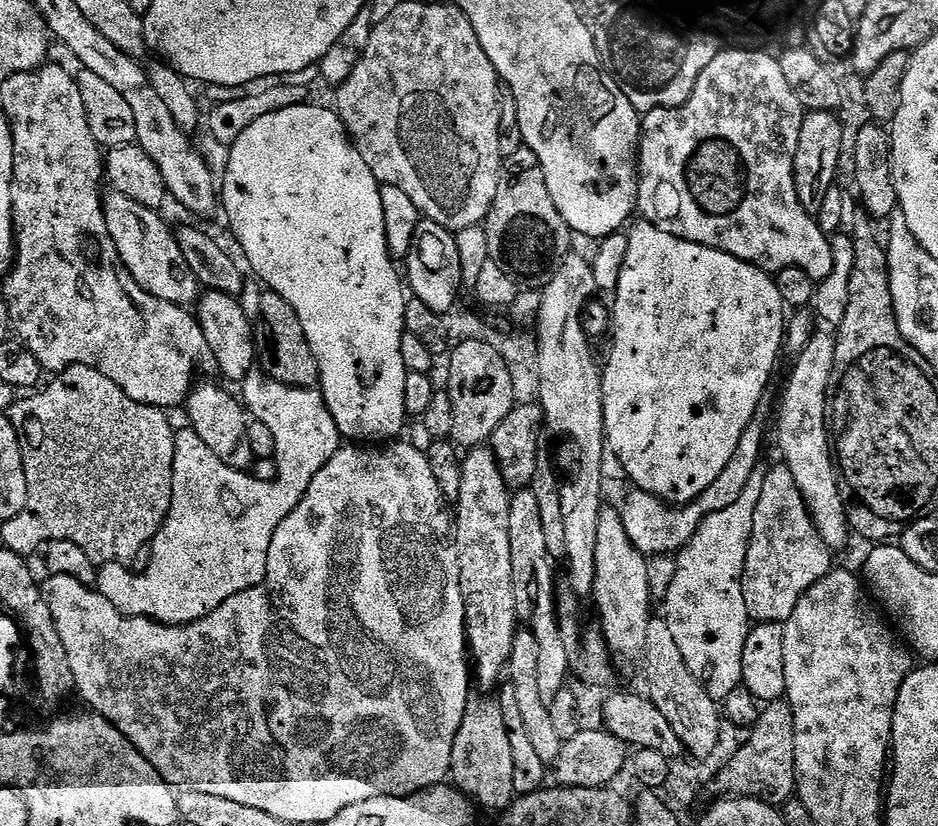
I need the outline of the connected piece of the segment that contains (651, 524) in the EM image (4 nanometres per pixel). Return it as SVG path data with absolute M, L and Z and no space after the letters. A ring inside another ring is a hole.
M761 402L750 426L742 434L742 442L730 458L726 470L714 478L714 482L703 492L697 500L691 500L689 504L683 506L673 506L664 503L656 496L651 496L648 492L632 490L632 493L625 498L622 503L622 515L624 525L632 536L632 541L636 543L636 548L646 558L655 556L672 556L679 553L694 538L694 534L702 526L706 518L712 514L718 514L718 510L726 510L726 506L734 506L738 498L742 498L742 490L750 482L756 468L761 467L760 455L764 452L764 431L768 428L768 415L774 412L774 408L768 402Z

